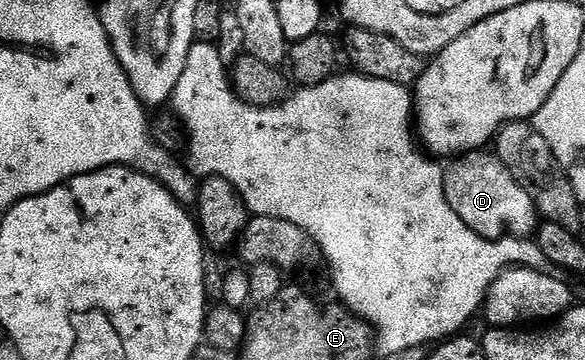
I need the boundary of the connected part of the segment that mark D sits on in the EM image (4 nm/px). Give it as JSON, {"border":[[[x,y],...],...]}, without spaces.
{"border":[[[490,149],[474,150],[472,154],[461,154],[446,167],[443,175],[443,187],[445,188],[445,200],[449,200],[449,208],[465,220],[469,228],[473,228],[476,239],[488,238],[497,241],[499,238],[517,237],[528,238],[536,233],[537,215],[533,200],[529,200],[529,192],[509,176],[509,168],[501,164],[501,160]]]}

